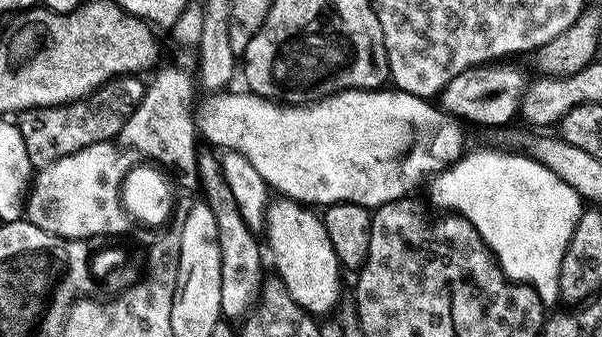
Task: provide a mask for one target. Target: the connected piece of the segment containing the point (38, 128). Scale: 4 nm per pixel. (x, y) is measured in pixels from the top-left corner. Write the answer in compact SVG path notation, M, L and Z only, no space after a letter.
M136 76L111 78L104 86L77 102L23 111L19 115L18 125L33 167L49 166L54 160L78 152L90 144L111 142L117 137L115 134L123 135L131 114L143 98L145 83L140 80Z

